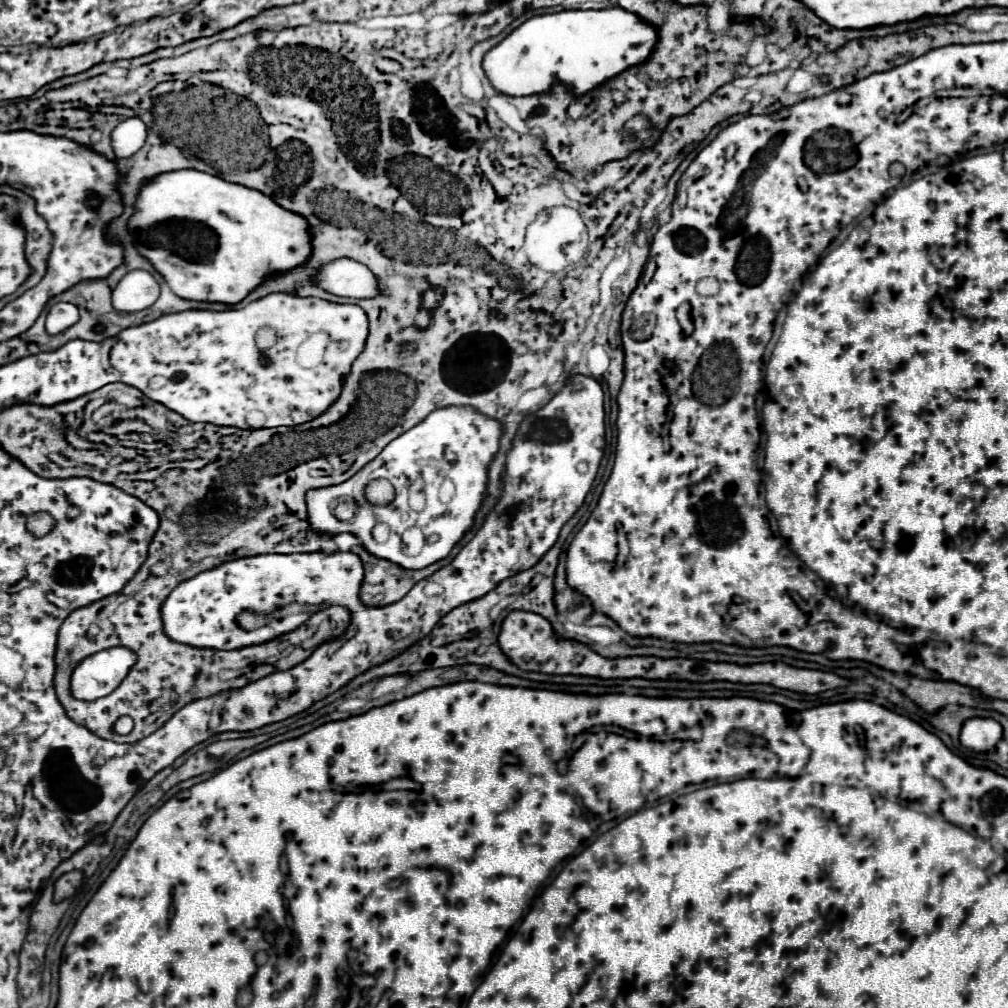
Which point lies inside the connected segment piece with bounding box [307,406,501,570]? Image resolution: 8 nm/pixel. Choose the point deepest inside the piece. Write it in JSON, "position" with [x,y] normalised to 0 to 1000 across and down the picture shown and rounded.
{"position":[454,439]}

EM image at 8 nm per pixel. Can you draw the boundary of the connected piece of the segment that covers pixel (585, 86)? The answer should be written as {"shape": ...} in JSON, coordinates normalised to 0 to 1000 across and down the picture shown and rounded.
{"shape":[[[618,8],[559,10],[521,20],[479,56],[479,69],[489,87],[505,95],[527,95],[545,91],[545,87],[549,85],[549,75],[553,75],[555,81],[564,83],[568,91],[584,91],[584,87],[598,83],[600,79],[604,79],[604,75],[612,75],[612,71],[618,71],[628,63],[636,63],[636,60],[644,56],[648,40],[652,40],[652,32],[648,32],[644,24],[636,24],[632,16],[620,12]]]}

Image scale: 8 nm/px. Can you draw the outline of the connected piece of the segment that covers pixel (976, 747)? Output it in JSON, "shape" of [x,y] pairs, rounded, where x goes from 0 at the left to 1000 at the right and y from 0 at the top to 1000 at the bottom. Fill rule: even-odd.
{"shape":[[[963,712],[955,718],[953,738],[965,746],[981,746],[995,732],[995,722],[985,712]]]}

